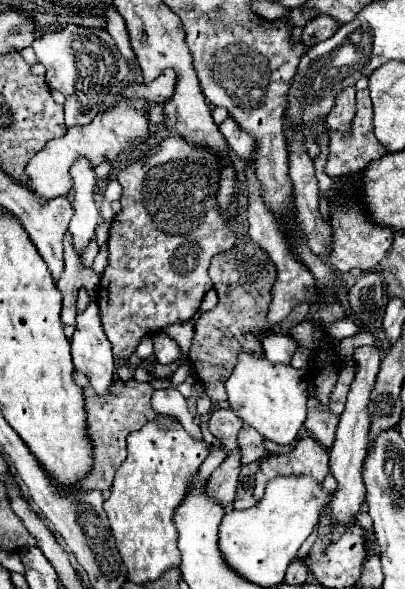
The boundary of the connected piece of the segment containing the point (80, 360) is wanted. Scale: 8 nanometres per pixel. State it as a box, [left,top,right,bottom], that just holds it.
[71,302,115,394]

